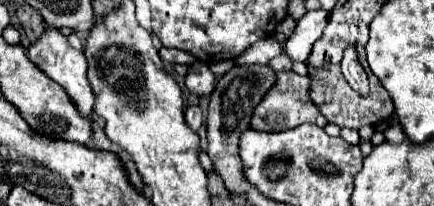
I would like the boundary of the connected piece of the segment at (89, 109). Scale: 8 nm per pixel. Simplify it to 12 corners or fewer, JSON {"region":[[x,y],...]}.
{"region":[[51,27],[27,55],[95,119],[87,57]]}

